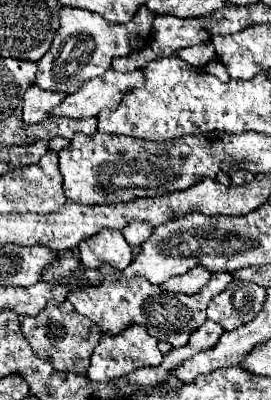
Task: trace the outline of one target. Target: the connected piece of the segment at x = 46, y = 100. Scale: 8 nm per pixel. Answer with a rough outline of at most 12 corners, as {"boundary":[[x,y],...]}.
{"boundary":[[30,86],[24,92],[26,124],[46,120],[68,94]]}

